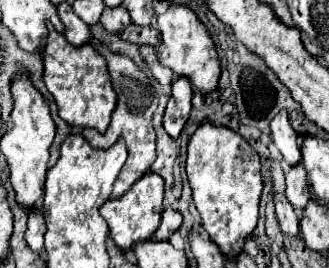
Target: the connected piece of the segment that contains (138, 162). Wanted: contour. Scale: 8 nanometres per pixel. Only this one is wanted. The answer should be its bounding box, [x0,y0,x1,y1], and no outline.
[84,43,156,197]

